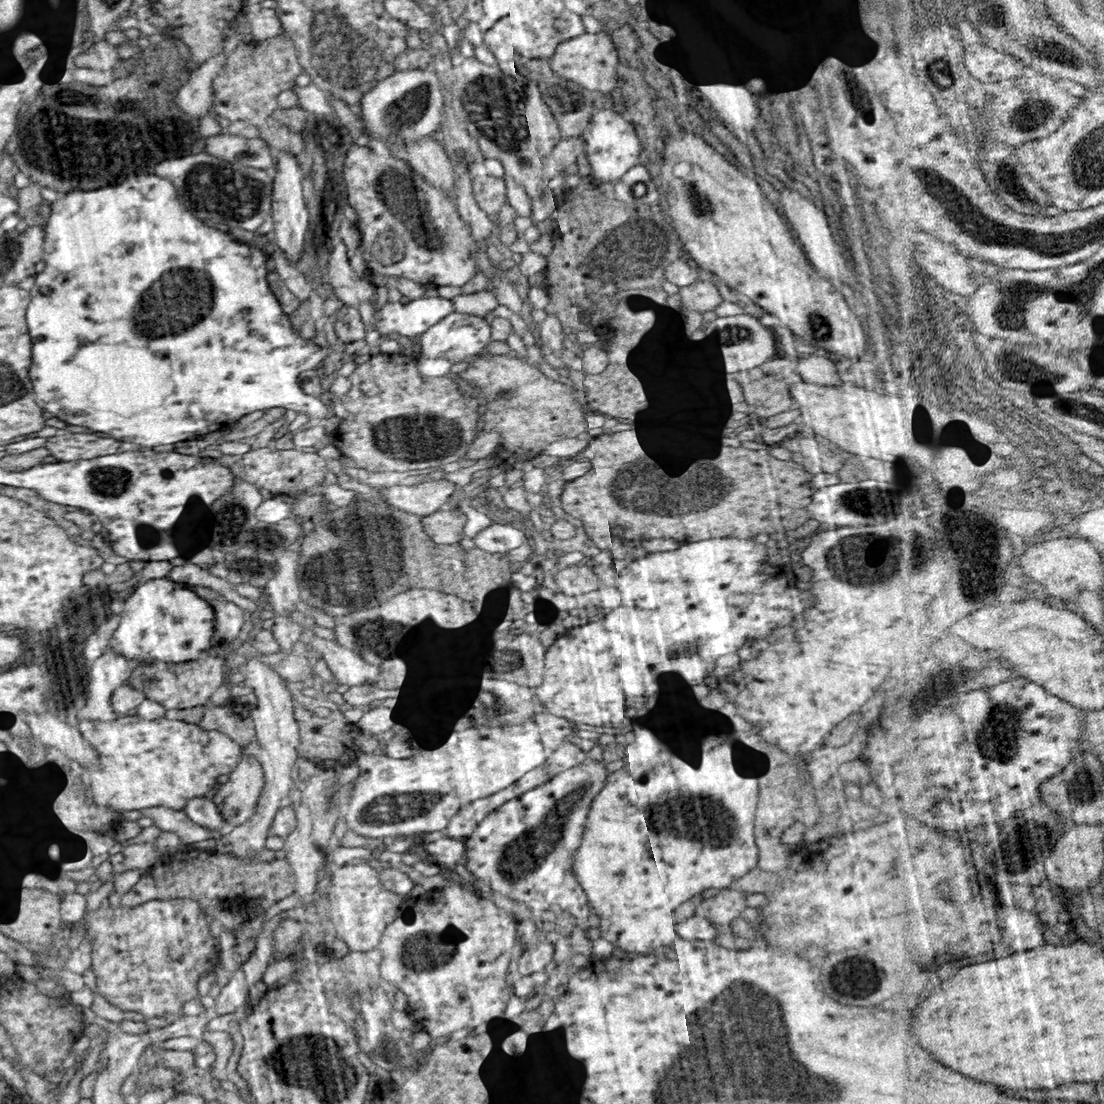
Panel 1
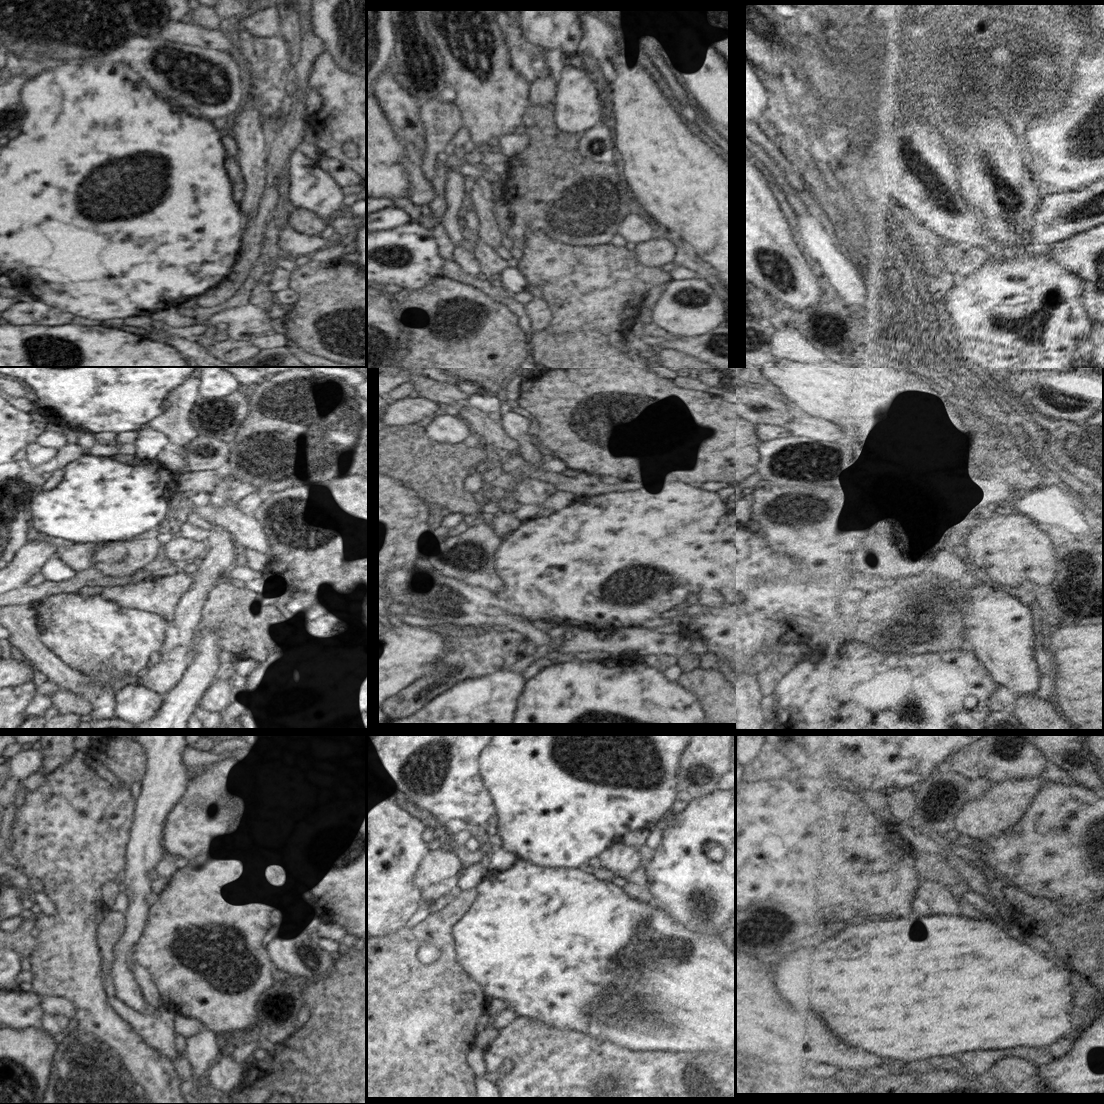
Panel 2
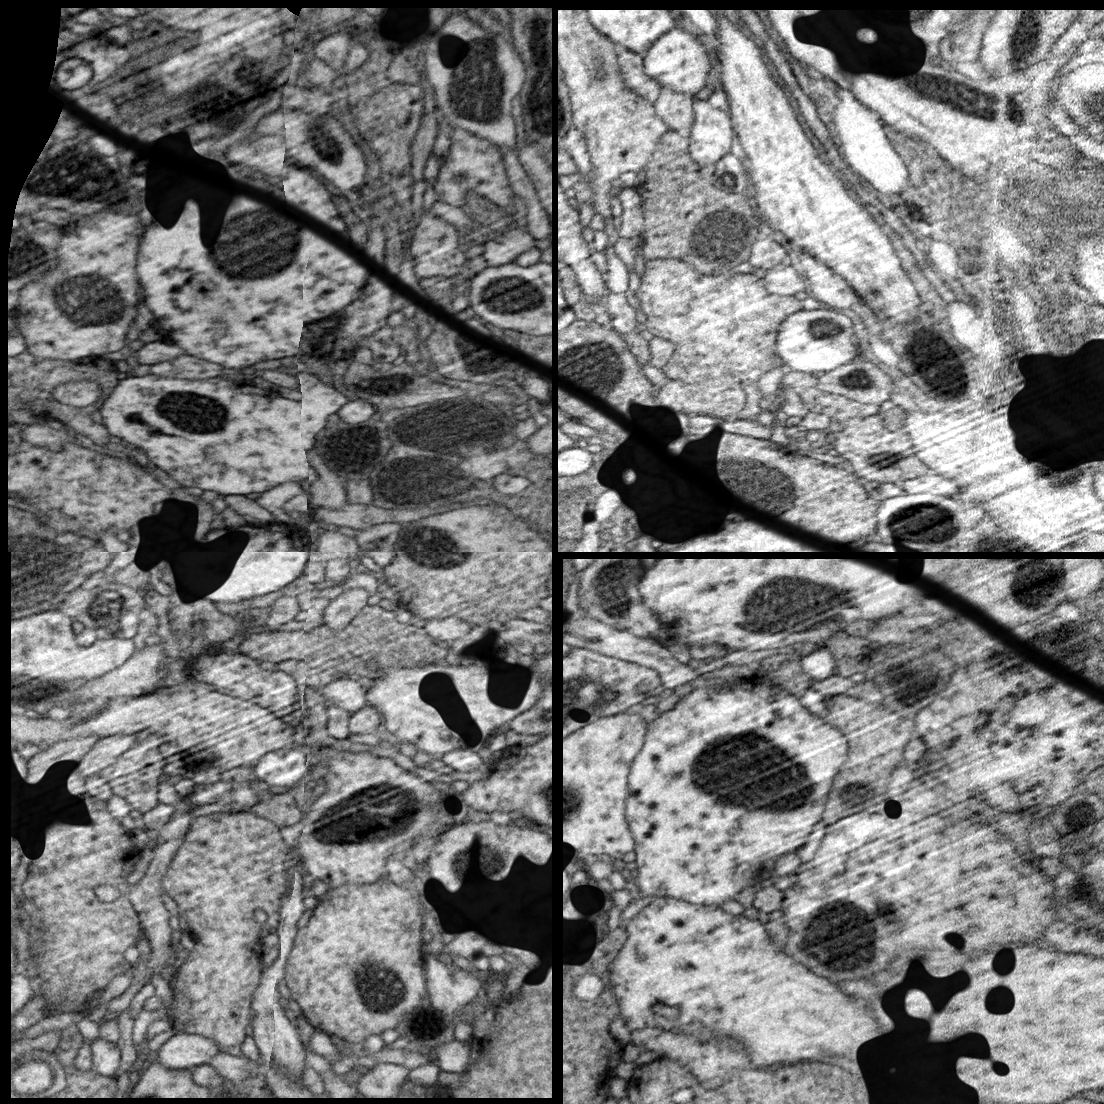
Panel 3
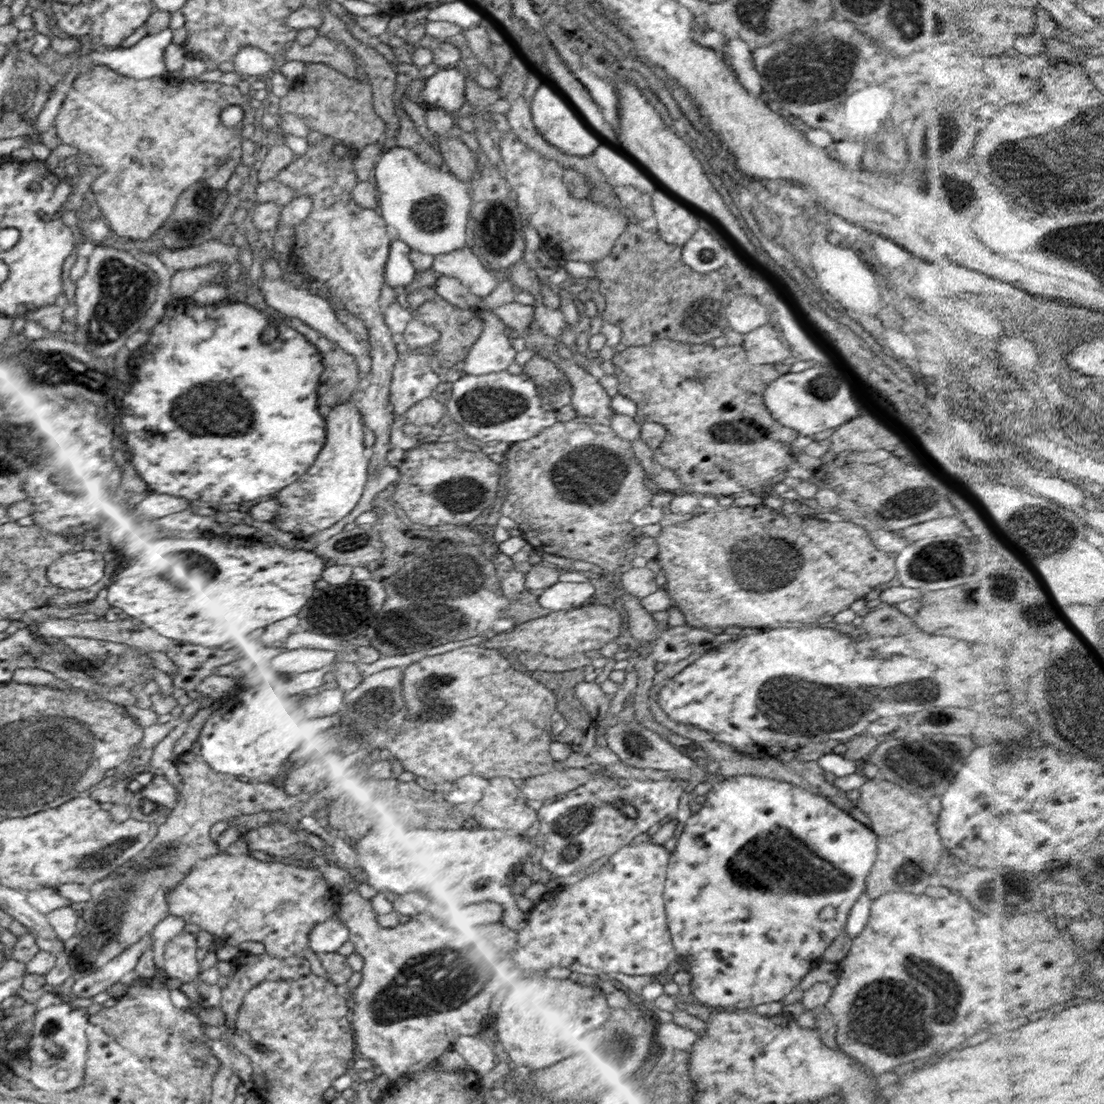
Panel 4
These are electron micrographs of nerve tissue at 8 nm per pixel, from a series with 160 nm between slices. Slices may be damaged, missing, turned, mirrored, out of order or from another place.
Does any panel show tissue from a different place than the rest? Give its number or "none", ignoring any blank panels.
none

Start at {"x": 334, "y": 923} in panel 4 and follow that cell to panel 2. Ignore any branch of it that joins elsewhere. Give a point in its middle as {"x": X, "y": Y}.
{"x": 136, "y": 705}

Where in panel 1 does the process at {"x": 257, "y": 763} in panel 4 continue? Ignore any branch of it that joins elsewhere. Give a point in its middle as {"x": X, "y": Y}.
{"x": 161, "y": 621}

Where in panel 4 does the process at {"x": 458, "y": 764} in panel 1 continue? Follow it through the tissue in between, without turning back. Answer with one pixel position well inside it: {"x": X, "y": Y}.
{"x": 447, "y": 870}

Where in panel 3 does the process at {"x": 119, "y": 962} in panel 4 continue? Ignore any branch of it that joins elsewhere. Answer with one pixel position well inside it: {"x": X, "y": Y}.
{"x": 105, "y": 753}

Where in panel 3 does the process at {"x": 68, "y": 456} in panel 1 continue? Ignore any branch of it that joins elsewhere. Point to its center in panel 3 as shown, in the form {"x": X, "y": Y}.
{"x": 186, "y": 368}

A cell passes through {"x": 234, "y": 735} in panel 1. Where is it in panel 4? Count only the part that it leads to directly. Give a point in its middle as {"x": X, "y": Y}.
{"x": 126, "y": 907}

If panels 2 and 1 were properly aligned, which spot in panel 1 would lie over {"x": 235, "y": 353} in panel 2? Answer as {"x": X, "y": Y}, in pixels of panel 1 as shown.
{"x": 292, "y": 469}

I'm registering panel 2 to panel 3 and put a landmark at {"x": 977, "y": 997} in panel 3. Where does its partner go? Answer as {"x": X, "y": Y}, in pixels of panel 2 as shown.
{"x": 838, "y": 964}

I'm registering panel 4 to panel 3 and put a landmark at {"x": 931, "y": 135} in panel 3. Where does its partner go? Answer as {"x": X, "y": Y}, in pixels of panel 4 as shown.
{"x": 867, "y": 213}

